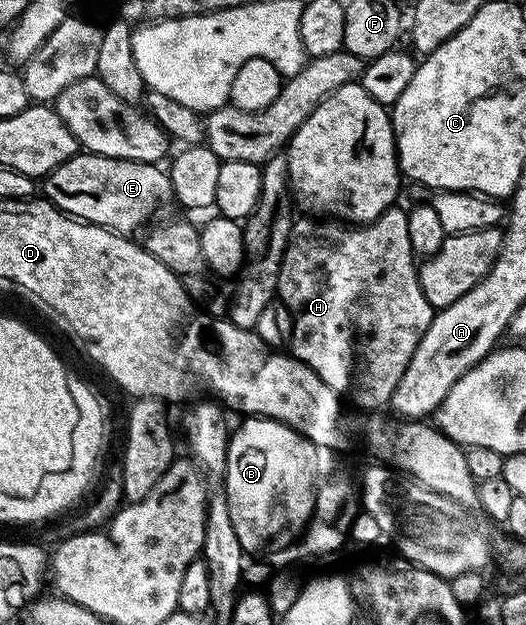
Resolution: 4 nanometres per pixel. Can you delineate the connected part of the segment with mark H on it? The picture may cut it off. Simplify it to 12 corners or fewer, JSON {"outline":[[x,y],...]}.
{"outline":[[407,212],[300,215],[291,356],[368,411],[434,316]]}

